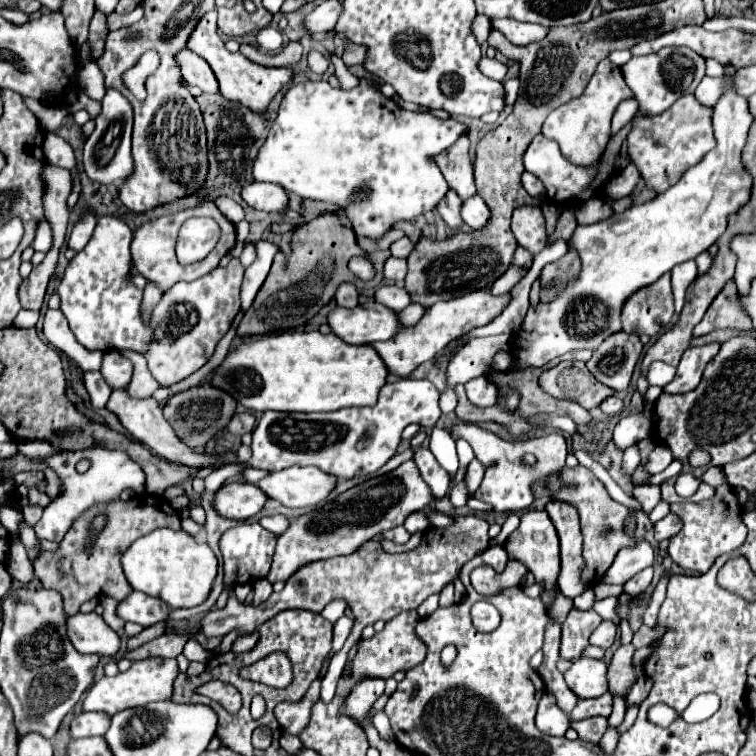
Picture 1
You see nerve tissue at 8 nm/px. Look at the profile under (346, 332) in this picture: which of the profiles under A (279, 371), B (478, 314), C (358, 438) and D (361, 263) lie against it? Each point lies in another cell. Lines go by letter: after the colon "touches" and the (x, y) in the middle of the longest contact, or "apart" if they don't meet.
A: touches (349, 343)
B: touches (388, 339)
C: apart
D: apart

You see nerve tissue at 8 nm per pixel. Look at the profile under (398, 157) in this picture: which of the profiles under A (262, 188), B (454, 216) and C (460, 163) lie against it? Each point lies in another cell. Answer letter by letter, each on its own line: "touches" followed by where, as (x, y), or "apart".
A: touches (275, 184)
B: touches (442, 198)
C: touches (445, 180)

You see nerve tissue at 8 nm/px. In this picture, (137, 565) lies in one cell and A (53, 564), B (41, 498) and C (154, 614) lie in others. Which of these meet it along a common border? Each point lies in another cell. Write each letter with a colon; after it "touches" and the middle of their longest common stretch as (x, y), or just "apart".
A: touches (132, 543)
B: apart
C: touches (154, 596)

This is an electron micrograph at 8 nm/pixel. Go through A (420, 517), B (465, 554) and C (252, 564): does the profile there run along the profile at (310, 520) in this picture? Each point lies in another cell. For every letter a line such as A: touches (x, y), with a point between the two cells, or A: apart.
A: touches (414, 512)
B: touches (331, 557)
C: touches (272, 556)

